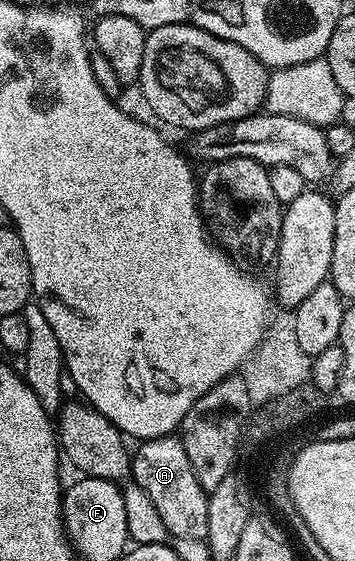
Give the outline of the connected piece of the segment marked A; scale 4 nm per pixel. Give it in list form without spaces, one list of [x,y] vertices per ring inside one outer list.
[[[169,435],[143,442],[139,448],[131,454],[131,480],[146,491],[169,534],[173,538],[205,540],[209,494],[205,493],[194,475],[194,467],[186,457],[184,442],[179,436]]]

